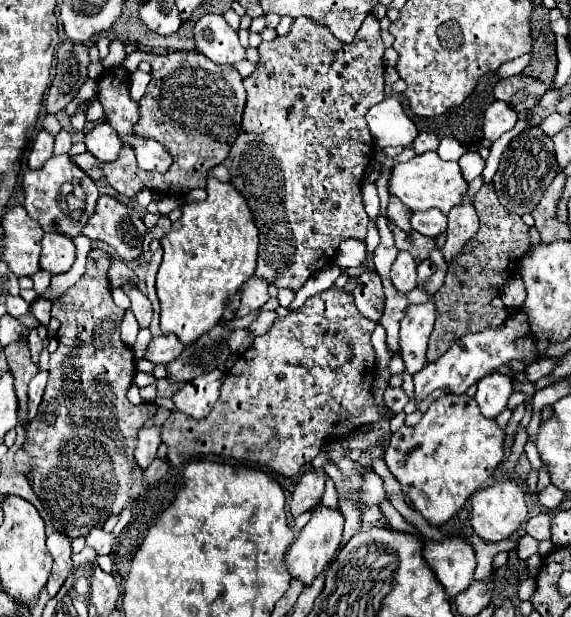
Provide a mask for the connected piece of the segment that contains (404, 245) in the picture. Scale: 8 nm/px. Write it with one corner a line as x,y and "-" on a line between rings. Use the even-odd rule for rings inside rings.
390,224
394,240
396,240
396,248
398,250
406,250
412,254
414,260
424,260
432,248
436,248
434,238
426,238
422,234
418,234
416,230
410,232
402,232
400,228
396,228
394,224

